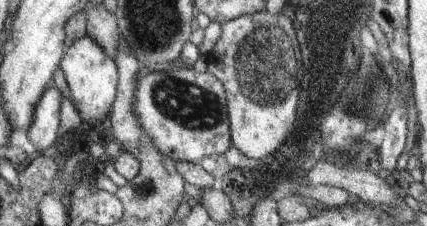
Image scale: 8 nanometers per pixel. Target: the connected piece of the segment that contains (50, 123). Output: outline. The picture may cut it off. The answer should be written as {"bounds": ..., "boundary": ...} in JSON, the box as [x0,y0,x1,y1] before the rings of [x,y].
{"bounds":[27,89,61,152],"boundary":[[[59,89],[46,90],[34,109],[34,120],[27,136],[41,152],[55,145],[59,139],[61,94]]]}

